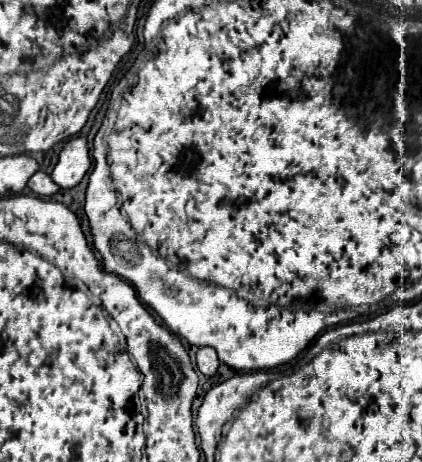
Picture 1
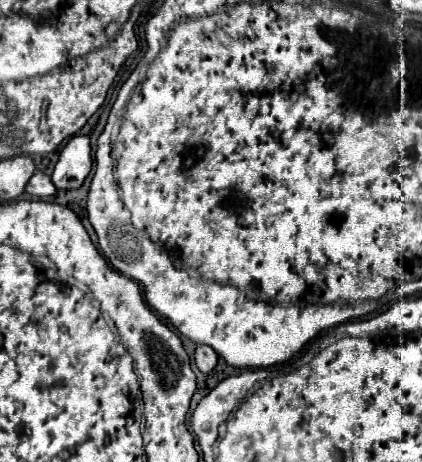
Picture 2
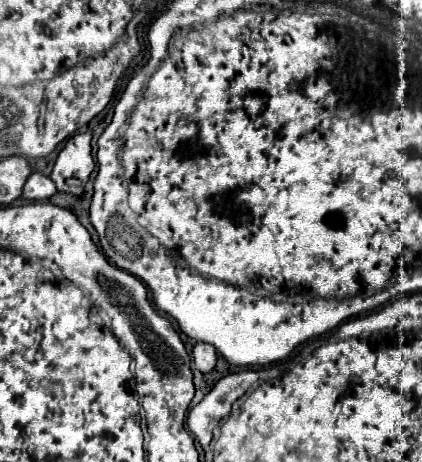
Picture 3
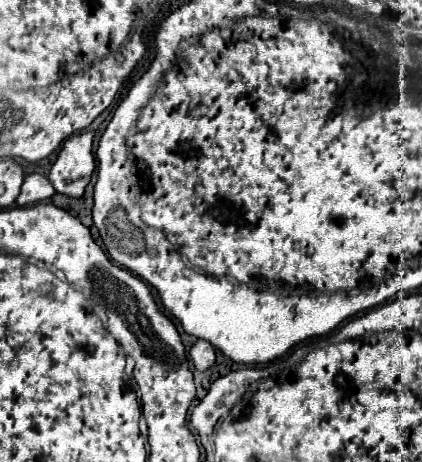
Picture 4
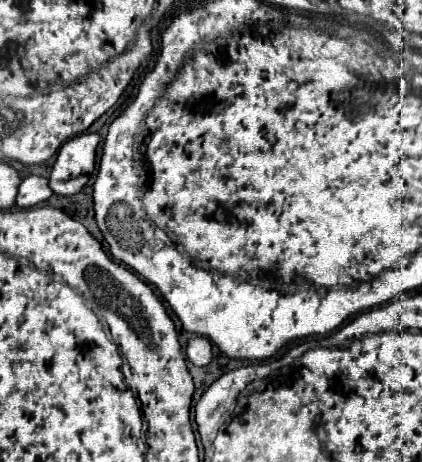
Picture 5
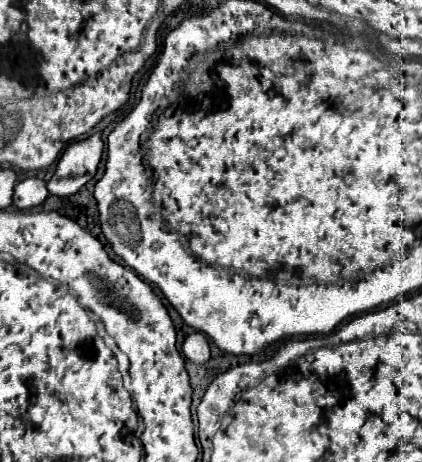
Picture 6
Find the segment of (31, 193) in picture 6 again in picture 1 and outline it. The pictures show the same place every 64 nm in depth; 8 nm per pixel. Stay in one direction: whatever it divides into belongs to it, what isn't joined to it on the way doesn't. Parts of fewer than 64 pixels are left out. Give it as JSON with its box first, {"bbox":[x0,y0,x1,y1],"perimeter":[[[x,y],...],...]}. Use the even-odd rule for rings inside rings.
{"bbox":[28,172,60,198],"perimeter":[[[36,172],[36,174],[28,180],[28,188],[30,188],[30,192],[34,192],[36,196],[44,196],[44,198],[54,196],[54,194],[60,190],[60,186],[54,184],[54,182],[50,180],[50,176],[44,174],[44,172]]]}

